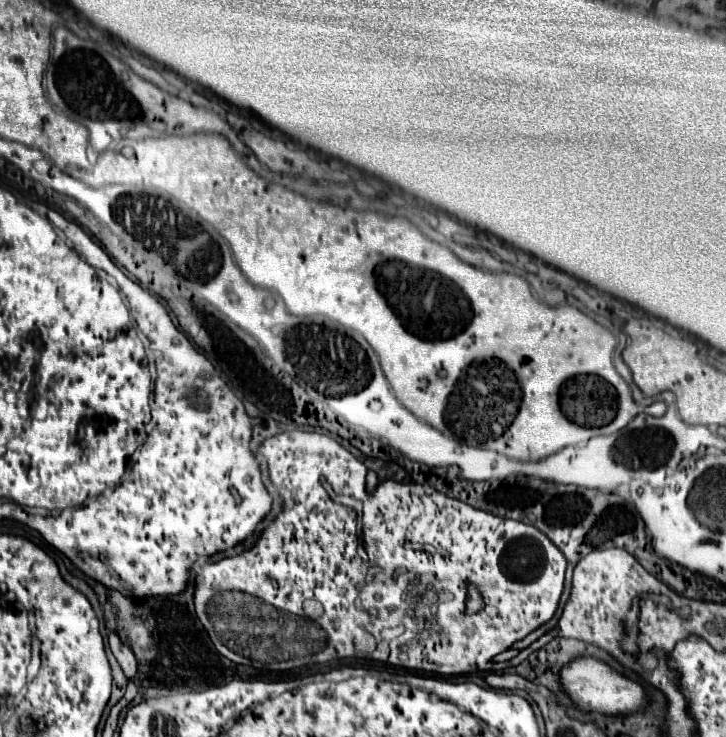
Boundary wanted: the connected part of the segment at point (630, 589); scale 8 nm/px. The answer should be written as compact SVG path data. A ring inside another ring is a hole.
M611 547L611 549L597 549L591 551L589 555L585 555L575 571L573 571L573 591L571 597L563 609L563 615L559 619L559 625L555 631L549 631L547 635L543 635L539 641L535 641L531 647L523 649L519 654L507 662L492 662L492 671L500 672L507 668L517 666L525 661L532 653L539 651L541 647L545 647L551 639L555 637L567 637L567 639L579 639L591 645L597 645L599 649L605 649L607 653L611 653L619 663L623 663L625 667L635 669L631 655L623 653L619 649L619 641L623 637L623 619L631 607L633 597L645 596L648 594L661 594L669 596L671 601L675 601L677 605L685 603L685 597L677 595L675 591L671 591L667 585L653 577L651 573L647 573L641 563L627 553L625 549L619 547Z

